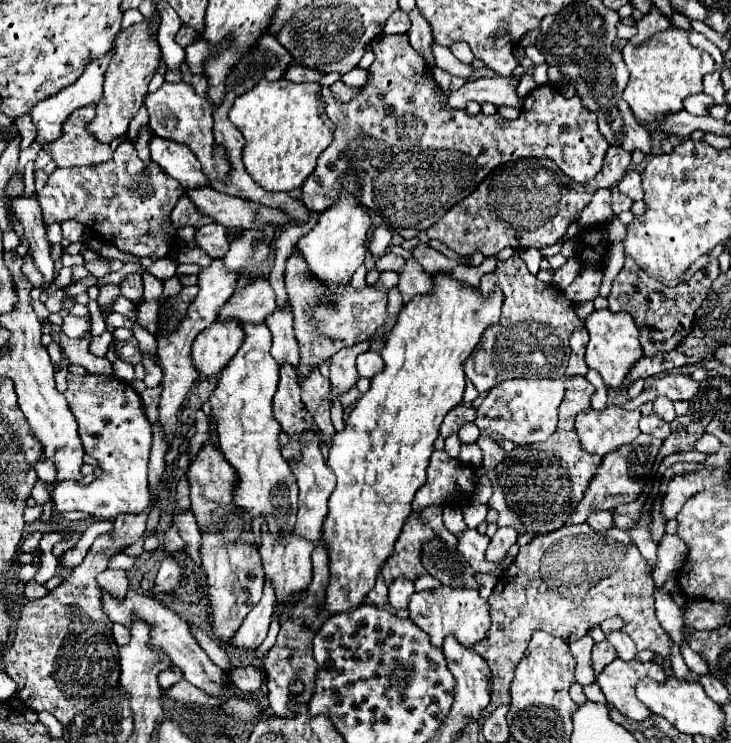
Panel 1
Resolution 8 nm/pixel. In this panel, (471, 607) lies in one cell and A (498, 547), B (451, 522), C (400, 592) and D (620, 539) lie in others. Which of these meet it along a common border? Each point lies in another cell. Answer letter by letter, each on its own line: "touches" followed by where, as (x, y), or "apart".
A: apart
B: apart
C: touches (409, 599)
D: touches (489, 625)

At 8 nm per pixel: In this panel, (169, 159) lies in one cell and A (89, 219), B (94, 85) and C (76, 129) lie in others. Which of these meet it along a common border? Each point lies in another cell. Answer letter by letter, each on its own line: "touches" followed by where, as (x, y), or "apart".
A: touches (160, 166)
B: apart
C: apart

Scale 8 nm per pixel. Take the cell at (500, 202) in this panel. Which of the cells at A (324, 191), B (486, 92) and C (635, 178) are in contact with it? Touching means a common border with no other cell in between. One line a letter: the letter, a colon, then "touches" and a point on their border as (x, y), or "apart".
A: touches (520, 158)
B: apart
C: touches (624, 174)

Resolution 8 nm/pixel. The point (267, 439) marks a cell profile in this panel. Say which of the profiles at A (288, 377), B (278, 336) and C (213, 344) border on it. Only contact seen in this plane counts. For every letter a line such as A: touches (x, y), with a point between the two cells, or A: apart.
A: touches (273, 397)
B: touches (271, 343)
C: touches (236, 352)

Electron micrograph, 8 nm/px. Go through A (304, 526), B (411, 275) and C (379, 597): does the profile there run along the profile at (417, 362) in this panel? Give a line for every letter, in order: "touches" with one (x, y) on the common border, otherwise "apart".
A: touches (328, 498)
B: touches (421, 293)
C: touches (373, 587)

